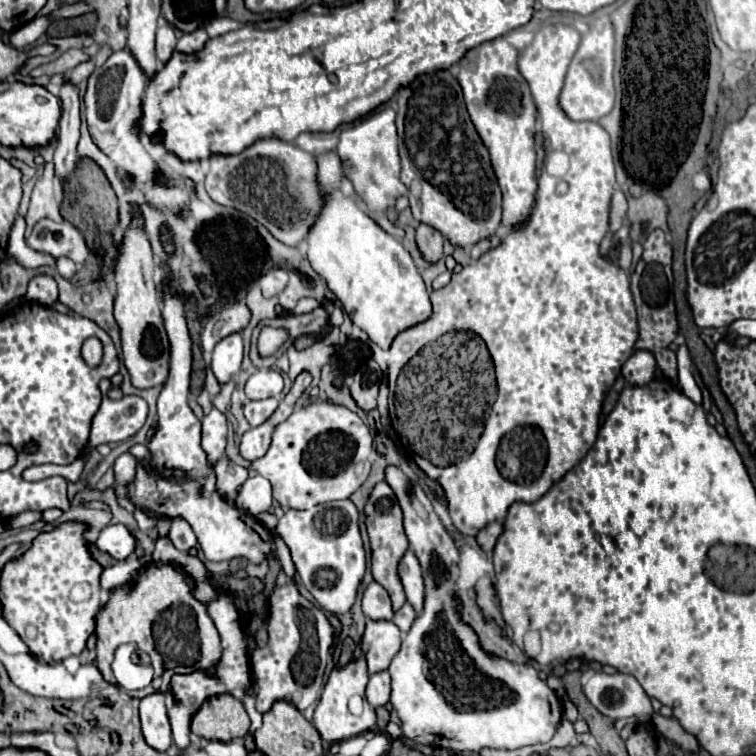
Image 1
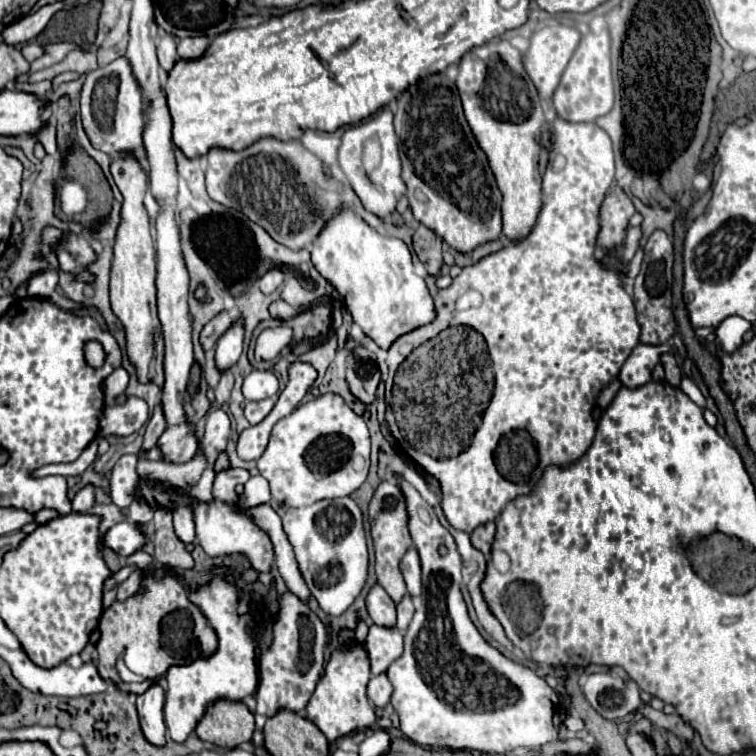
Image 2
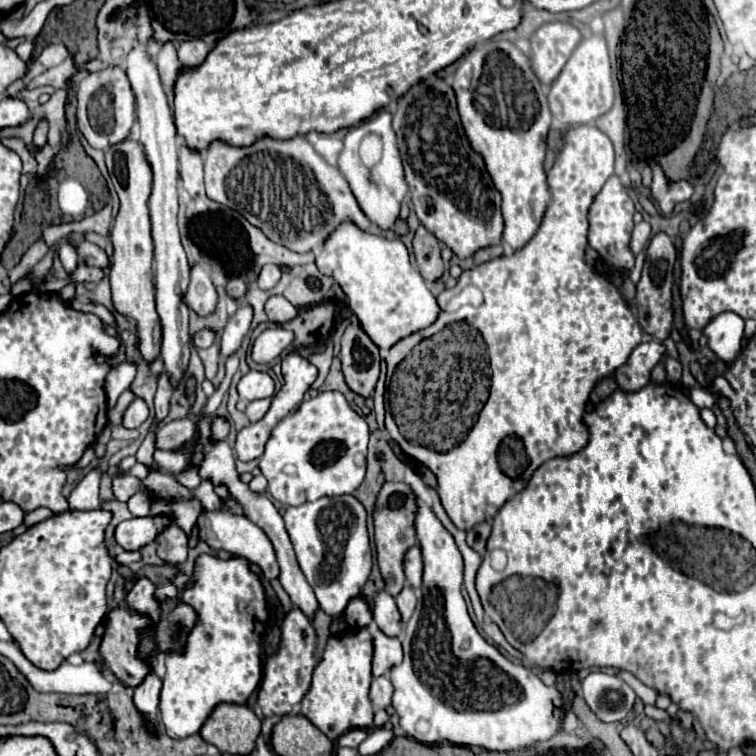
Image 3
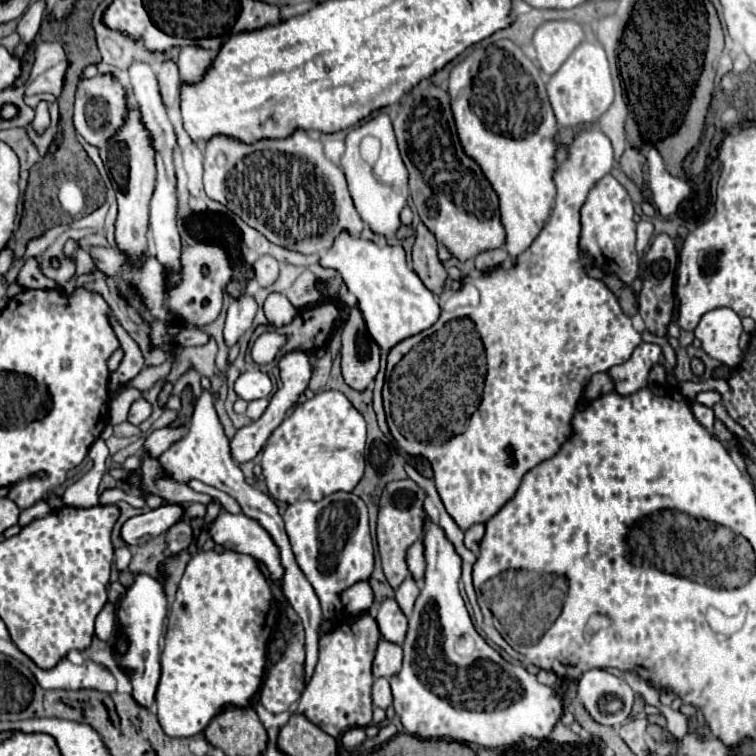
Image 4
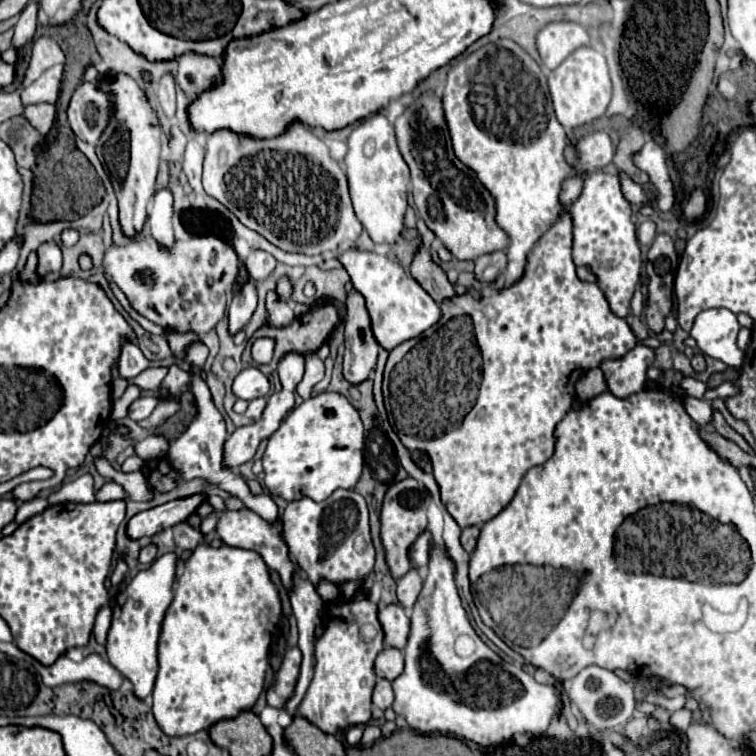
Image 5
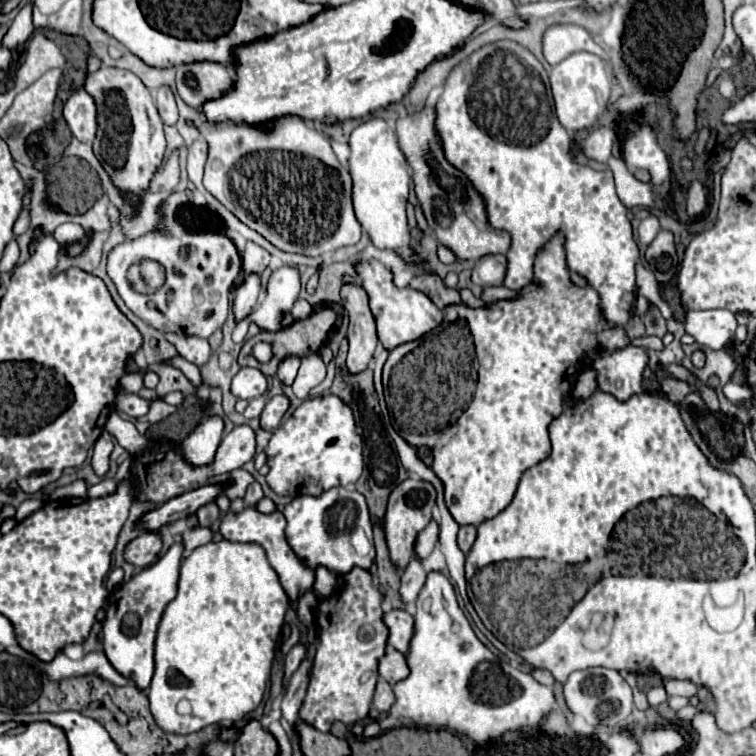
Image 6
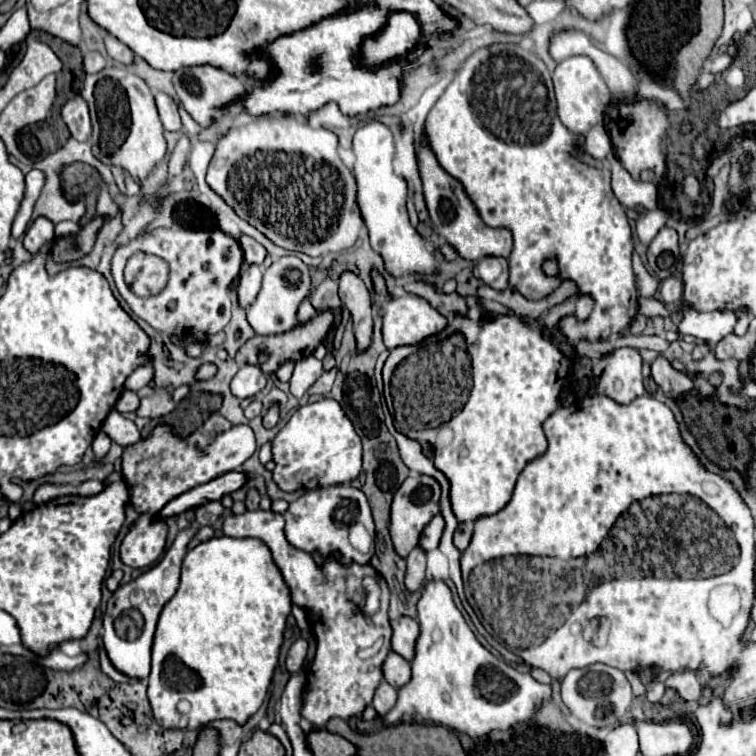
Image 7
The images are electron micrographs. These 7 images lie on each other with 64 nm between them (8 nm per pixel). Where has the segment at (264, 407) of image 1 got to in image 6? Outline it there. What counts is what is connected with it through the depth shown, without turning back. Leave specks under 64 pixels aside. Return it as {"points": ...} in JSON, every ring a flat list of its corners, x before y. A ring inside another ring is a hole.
{"points":[[254,398,254,400,250,400,250,404,248,404,248,408,244,410,244,416,250,420,250,418,258,418,260,414,262,414,262,410,264,410,264,404,266,404,266,398]]}

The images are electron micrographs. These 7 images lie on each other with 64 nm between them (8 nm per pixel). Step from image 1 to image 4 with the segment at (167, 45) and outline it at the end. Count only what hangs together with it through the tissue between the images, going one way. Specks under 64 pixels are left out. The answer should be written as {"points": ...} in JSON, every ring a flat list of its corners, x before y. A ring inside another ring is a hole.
{"points":[[166,58,160,64,158,70,158,84,160,84,160,92,162,92,162,100,164,104,170,108,178,102,178,90,180,90,180,74,178,74,178,66,174,60]]}

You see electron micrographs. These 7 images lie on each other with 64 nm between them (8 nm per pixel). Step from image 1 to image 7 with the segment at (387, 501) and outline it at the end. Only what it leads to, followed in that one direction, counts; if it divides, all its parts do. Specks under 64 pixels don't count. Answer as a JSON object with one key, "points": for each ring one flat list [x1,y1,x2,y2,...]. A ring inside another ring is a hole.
{"points":[[410,476,396,490,390,508,390,538,400,558,408,558,408,552,418,544,424,526,440,512,440,486,430,476]]}

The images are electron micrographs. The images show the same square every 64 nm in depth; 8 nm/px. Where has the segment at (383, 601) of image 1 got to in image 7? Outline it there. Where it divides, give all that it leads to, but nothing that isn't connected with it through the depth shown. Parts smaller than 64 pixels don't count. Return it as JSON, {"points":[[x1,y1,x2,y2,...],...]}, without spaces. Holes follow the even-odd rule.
{"points":[[400,616,400,620,390,620,390,624,392,624,392,650,404,656,406,660,412,660,414,642,420,634,418,622,410,616]]}

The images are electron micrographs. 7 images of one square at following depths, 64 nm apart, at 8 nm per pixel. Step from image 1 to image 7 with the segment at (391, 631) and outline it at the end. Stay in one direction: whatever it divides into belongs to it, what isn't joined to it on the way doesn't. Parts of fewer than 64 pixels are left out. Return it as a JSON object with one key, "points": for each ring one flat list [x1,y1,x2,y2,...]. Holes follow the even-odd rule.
{"points":[[390,650,390,654,382,664,382,674,388,684,400,688,410,680,410,662,404,660,400,654,396,654,394,650]]}

